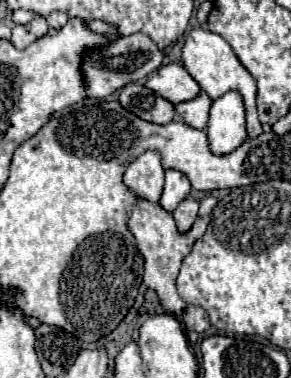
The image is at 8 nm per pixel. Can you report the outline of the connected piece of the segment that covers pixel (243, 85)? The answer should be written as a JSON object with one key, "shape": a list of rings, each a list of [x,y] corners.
{"shape":[[[194,29],[188,33],[186,43],[182,47],[182,63],[186,71],[196,79],[196,83],[206,91],[210,99],[218,99],[228,91],[238,91],[244,99],[246,105],[246,123],[248,123],[248,137],[256,139],[262,133],[262,125],[258,121],[256,113],[256,81],[254,77],[244,69],[244,65],[238,61],[234,55],[232,47],[216,33],[204,31],[204,29]]]}

